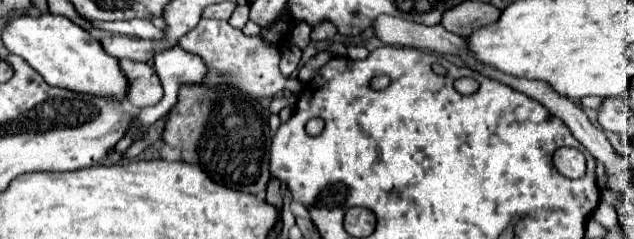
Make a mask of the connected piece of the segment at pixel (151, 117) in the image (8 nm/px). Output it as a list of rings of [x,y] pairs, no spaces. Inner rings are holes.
[[[174,45],[168,51],[158,51],[154,55],[154,69],[162,81],[164,97],[154,107],[146,107],[138,113],[138,121],[144,129],[164,117],[174,105],[178,87],[182,83],[202,83],[208,75],[208,67],[198,55],[186,53],[182,47]]]

